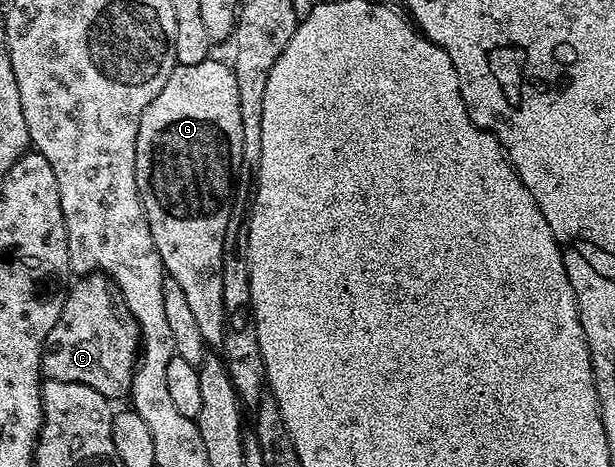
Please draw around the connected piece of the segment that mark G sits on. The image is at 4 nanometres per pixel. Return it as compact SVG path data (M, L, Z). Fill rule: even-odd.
M210 57L199 61L199 65L183 65L178 63L174 67L171 77L167 77L167 85L159 89L159 97L143 109L139 121L139 133L135 137L135 185L141 198L141 204L147 217L147 225L151 229L151 241L155 241L155 249L165 266L168 278L173 279L183 289L191 313L203 333L203 341L213 349L221 349L225 346L225 310L223 309L223 253L225 252L225 234L227 233L227 221L231 217L235 206L233 190L237 187L237 174L245 163L243 157L243 116L239 113L239 85L237 74L228 62L220 63L216 57Z

